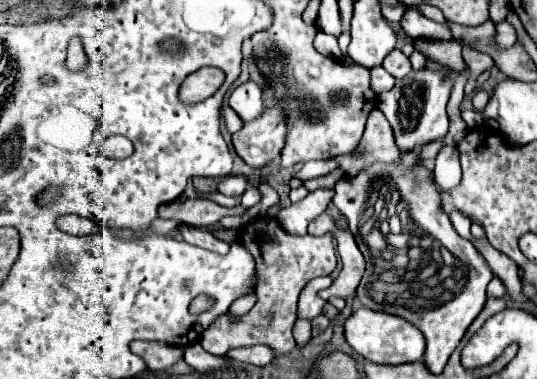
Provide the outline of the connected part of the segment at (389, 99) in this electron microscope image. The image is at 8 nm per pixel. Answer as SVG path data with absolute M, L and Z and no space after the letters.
M423 67L419 71L411 71L407 77L399 79L391 91L385 91L377 97L377 107L391 121L395 141L401 151L415 151L417 147L431 143L447 133L449 119L445 107L451 97L451 91L453 91L453 77Z

